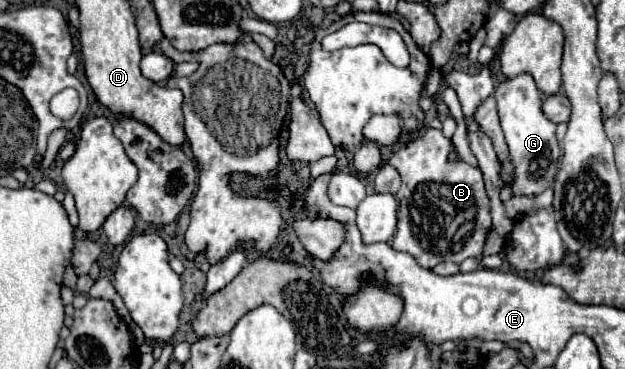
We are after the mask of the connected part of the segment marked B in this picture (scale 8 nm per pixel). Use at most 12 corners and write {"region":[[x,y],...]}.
{"region":[[443,130],[391,154],[391,246],[419,266],[481,256],[481,170]]}

